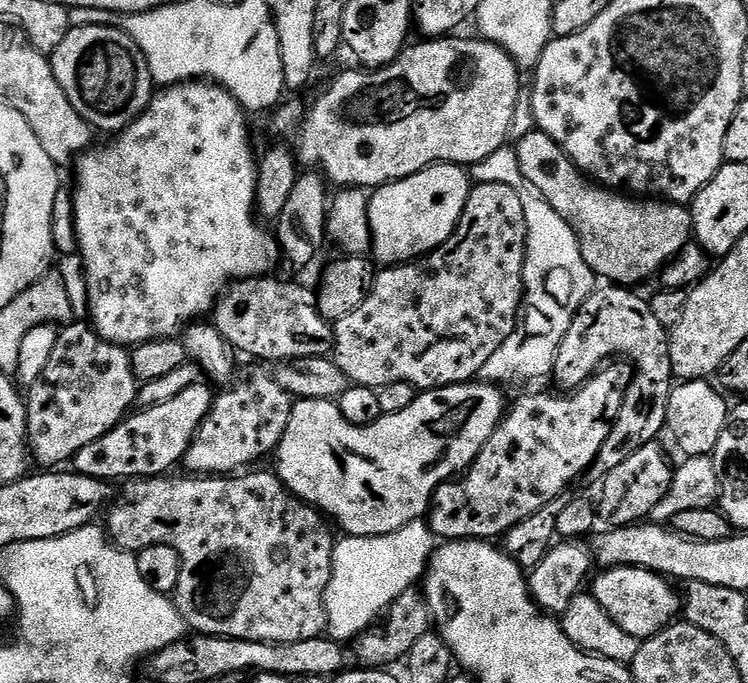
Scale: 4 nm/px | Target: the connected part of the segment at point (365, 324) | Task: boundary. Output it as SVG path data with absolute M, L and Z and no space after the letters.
M476 184L468 193L468 201L464 207L462 218L458 222L458 226L454 230L454 234L450 234L450 238L446 238L446 242L442 242L442 246L435 248L433 252L427 256L421 256L419 260L414 260L406 264L397 264L395 266L384 266L376 273L376 281L370 290L370 294L366 298L366 302L362 302L362 306L358 306L358 310L354 310L354 314L346 314L346 318L335 321L334 324L334 359L336 365L342 370L342 374L346 374L346 378L352 384L361 384L367 388L379 390L382 386L390 386L390 382L410 382L417 390L427 390L430 388L445 388L451 384L466 384L475 381L480 376L482 366L486 366L486 362L490 362L490 358L494 358L496 351L502 346L502 342L506 342L506 338L510 338L510 334L516 328L516 318L520 315L520 302L524 299L524 259L528 253L528 210L526 207L525 197L520 197L521 193L515 188L506 186L505 184Z

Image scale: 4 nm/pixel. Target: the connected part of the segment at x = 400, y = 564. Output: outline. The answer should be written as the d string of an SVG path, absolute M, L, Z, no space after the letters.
M423 519L410 522L396 532L385 536L345 535L343 538L337 539L336 549L332 552L332 577L326 586L324 595L324 609L328 619L327 635L331 639L341 642L355 641L360 633L365 632L369 624L374 624L380 619L382 613L390 606L390 602L394 602L394 598L398 598L398 594L413 587L425 575L433 551L432 530Z

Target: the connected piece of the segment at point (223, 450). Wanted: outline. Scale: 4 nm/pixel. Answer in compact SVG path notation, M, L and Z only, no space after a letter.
M272 374L242 380L221 391L224 393L221 396L219 393L213 399L212 410L196 432L182 461L183 467L192 471L189 473L204 478L236 474L252 466L247 464L254 463L259 456L264 456L267 452L268 455L275 453L276 447L280 445L282 434L286 434L286 426L290 422L294 397L282 390L282 386L278 386L275 375Z

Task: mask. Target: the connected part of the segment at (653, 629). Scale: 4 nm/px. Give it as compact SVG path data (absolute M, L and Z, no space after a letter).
M606 568L599 573L601 576L593 582L590 594L596 600L598 606L626 634L630 634L635 640L649 640L651 636L657 636L662 629L668 627L681 615L682 600L678 592L671 588L669 581L659 572L651 572L645 568Z

